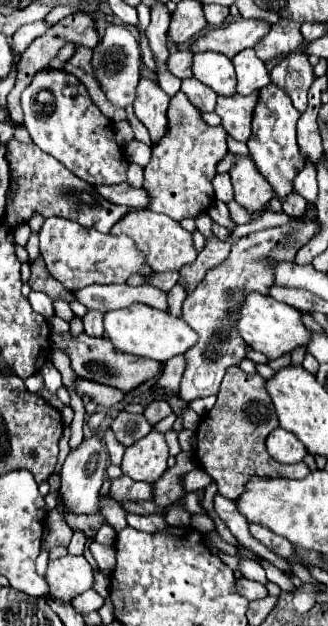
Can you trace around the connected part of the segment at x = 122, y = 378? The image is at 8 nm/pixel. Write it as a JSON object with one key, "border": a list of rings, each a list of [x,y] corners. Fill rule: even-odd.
{"border":[[[65,333],[65,335],[53,335],[51,343],[53,343],[55,349],[65,349],[69,353],[73,369],[77,371],[77,375],[81,375],[81,379],[103,383],[103,385],[115,387],[123,393],[129,393],[129,391],[137,389],[141,383],[145,383],[149,379],[155,379],[161,373],[161,363],[157,363],[153,359],[133,357],[129,353],[117,351],[107,337],[97,339],[97,337],[87,337],[85,333],[81,333],[79,337],[71,337],[69,333]]]}

